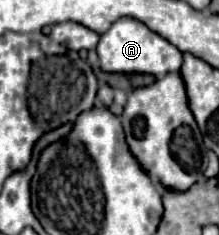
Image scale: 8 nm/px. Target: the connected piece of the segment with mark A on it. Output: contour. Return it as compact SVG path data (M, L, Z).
M131 17L117 19L111 29L101 35L97 55L99 67L109 73L151 73L155 77L161 77L165 73L179 71L183 65L183 53L173 43L151 31L145 23Z

